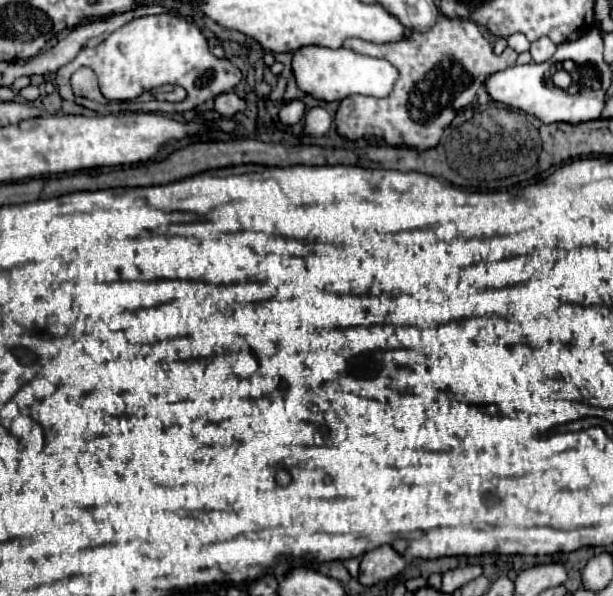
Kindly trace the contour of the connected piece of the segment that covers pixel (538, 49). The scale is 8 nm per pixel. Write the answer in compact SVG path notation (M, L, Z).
M541 37L541 39L531 43L529 51L531 51L535 63L543 63L543 61L547 61L555 53L555 49L557 49L557 45L549 37Z

